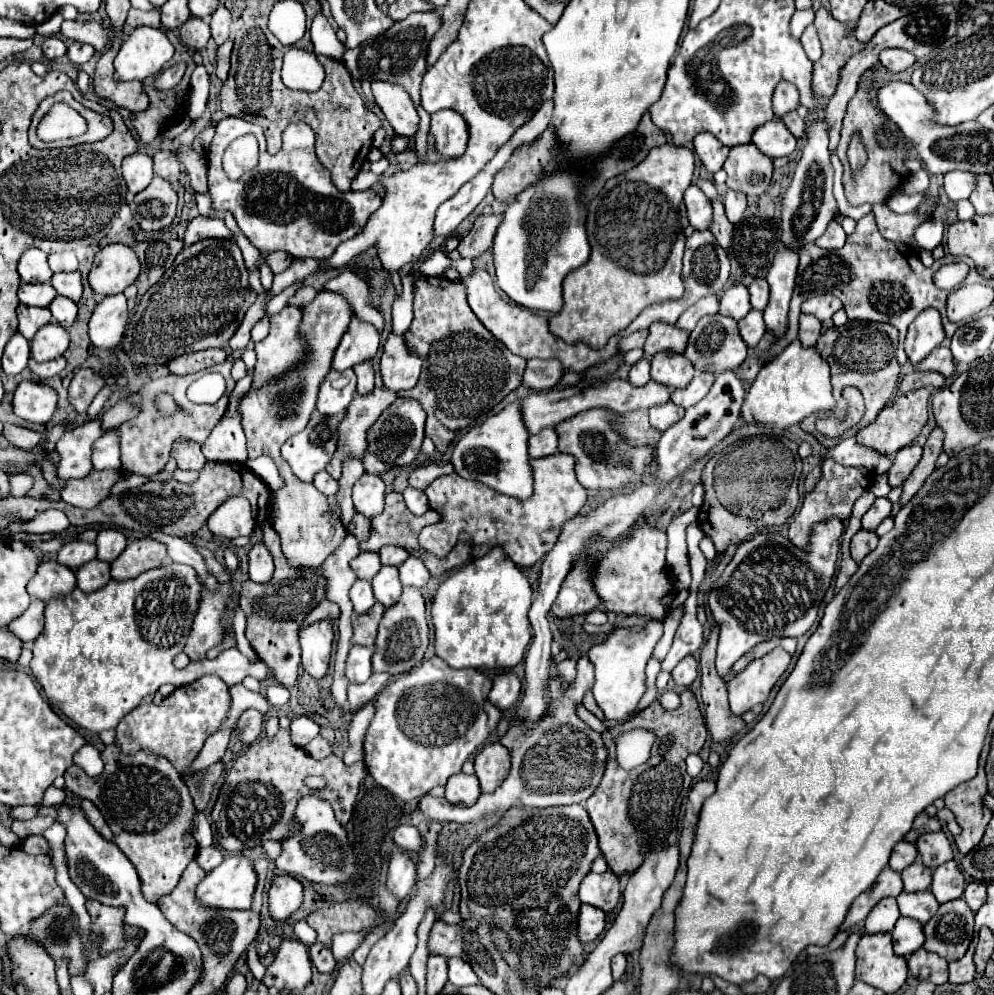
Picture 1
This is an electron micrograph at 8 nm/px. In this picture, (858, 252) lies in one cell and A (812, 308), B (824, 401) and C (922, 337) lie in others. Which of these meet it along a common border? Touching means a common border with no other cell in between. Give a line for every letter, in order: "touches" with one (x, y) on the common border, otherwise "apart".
A: touches (822, 293)
B: touches (794, 339)
C: touches (938, 312)

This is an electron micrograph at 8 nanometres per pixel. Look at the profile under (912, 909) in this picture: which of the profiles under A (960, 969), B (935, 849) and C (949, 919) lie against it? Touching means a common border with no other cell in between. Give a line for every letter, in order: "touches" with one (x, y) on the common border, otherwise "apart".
A: apart
B: apart
C: touches (932, 915)

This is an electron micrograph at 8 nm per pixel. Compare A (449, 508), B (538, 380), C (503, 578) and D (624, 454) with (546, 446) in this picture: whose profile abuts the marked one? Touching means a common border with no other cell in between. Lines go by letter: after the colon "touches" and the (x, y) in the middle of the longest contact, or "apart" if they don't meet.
A: touches (545, 456)
B: apart
C: apart
D: touches (556, 438)

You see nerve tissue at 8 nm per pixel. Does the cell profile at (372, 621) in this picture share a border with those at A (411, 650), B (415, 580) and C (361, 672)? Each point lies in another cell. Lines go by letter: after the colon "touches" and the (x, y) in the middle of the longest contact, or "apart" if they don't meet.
A: touches (377, 628)
B: apart
C: touches (362, 645)

